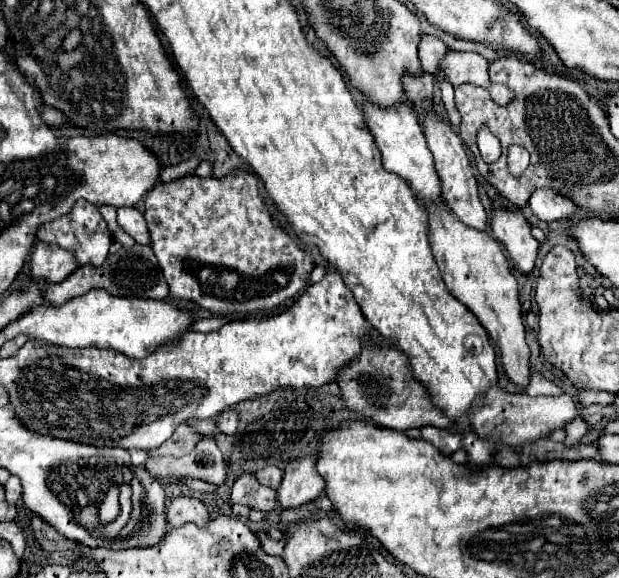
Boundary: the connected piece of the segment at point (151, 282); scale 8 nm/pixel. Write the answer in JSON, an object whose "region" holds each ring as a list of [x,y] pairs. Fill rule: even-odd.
{"region":[[[134,245],[130,249],[122,247],[118,253],[112,253],[106,259],[106,263],[102,263],[102,267],[78,267],[62,283],[48,285],[48,289],[44,291],[44,297],[52,305],[62,305],[68,299],[86,295],[94,287],[106,289],[108,293],[118,295],[118,297],[150,297],[150,299],[166,299],[168,297],[168,283],[162,275],[162,269],[158,267],[152,247],[148,247],[148,245]]]}

